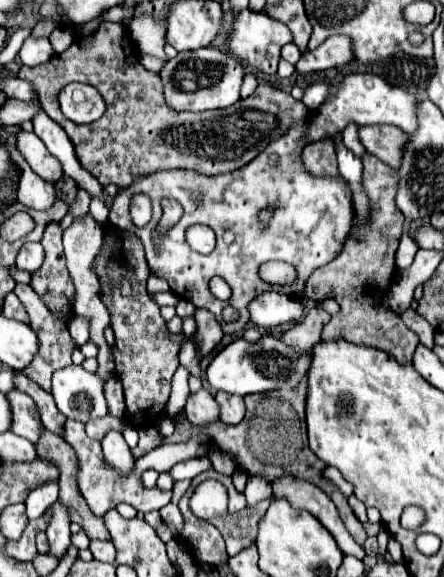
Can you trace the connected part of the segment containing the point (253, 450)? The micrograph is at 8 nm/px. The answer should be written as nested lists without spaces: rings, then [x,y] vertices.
[[[307,376],[299,383],[299,387],[295,391],[271,391],[271,393],[263,393],[263,395],[259,395],[259,393],[247,395],[245,397],[247,415],[239,425],[225,425],[221,421],[215,421],[207,427],[191,427],[191,423],[185,421],[185,423],[177,425],[177,429],[171,437],[167,437],[167,443],[187,441],[191,435],[203,433],[211,441],[215,441],[223,451],[231,453],[233,459],[237,461],[237,467],[243,467],[249,475],[261,473],[269,481],[275,481],[283,475],[293,475],[293,477],[299,477],[299,479],[305,479],[305,481],[317,485],[335,503],[335,507],[345,523],[345,529],[351,533],[351,537],[357,543],[363,543],[367,539],[367,535],[363,531],[363,525],[351,511],[347,497],[337,489],[337,485],[333,485],[329,479],[325,479],[325,475],[323,475],[325,463],[309,449],[307,425],[305,425],[305,399],[307,399]]]

